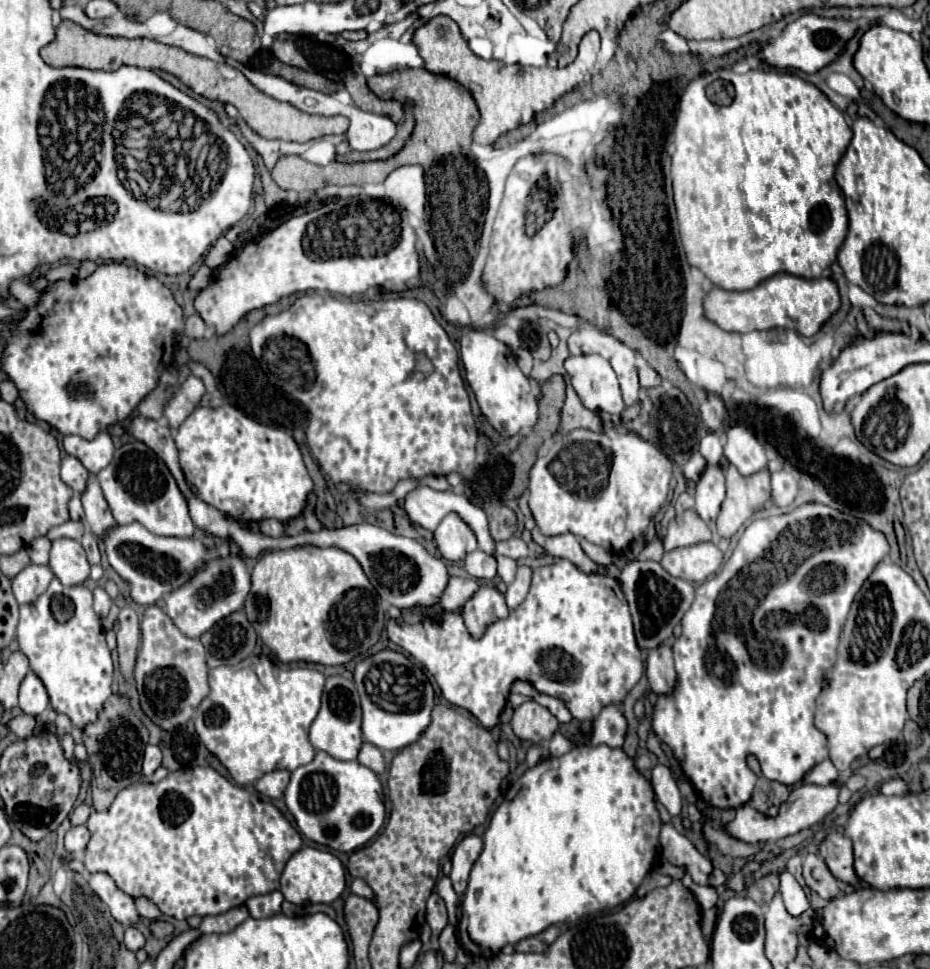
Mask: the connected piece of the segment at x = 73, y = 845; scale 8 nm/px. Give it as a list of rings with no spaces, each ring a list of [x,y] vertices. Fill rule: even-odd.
[[[86,825],[72,827],[72,829],[66,833],[66,851],[80,855],[80,853],[86,849],[88,841],[90,841],[90,831],[88,831]]]

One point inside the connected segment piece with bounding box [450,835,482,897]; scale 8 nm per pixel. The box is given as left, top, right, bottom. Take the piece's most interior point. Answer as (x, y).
(467, 851)

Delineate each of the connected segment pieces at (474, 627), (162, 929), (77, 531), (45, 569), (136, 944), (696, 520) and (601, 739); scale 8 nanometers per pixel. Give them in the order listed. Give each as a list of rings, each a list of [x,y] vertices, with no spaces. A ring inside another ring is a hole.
[[[482,585],[464,605],[464,623],[470,631],[470,635],[480,637],[496,619],[506,619],[510,613],[510,607],[506,605],[504,593],[500,593],[496,587]]]
[[[154,921],[150,925],[150,931],[154,933],[156,939],[164,939],[164,937],[170,937],[174,933],[174,925],[168,921]]]
[[[68,521],[68,523],[62,523],[58,527],[52,527],[48,531],[48,539],[50,541],[56,541],[60,537],[70,537],[70,539],[80,539],[84,533],[84,525],[82,523],[76,523],[76,521]]]
[[[30,563],[28,567],[24,567],[14,579],[12,579],[12,591],[16,601],[22,603],[32,603],[36,601],[50,585],[50,581],[54,579],[54,573],[50,571],[48,565],[36,565]]]
[[[126,927],[126,933],[124,933],[124,945],[126,945],[132,953],[136,953],[138,949],[142,949],[144,943],[146,943],[146,939],[144,939],[144,935],[142,935],[136,927]]]
[[[688,509],[670,521],[664,535],[664,551],[672,551],[676,547],[690,547],[704,541],[710,541],[710,529],[694,509]]]
[[[620,705],[604,707],[602,713],[592,723],[592,739],[588,745],[608,745],[608,747],[622,747],[628,733],[628,721],[620,709]]]

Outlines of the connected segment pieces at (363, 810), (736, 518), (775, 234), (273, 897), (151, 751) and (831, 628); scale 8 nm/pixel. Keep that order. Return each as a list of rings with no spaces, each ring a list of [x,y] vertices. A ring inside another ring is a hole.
[[[318,751],[316,757],[308,763],[292,771],[290,783],[284,793],[284,801],[292,817],[296,819],[296,825],[304,837],[308,837],[314,843],[328,845],[334,851],[354,851],[366,845],[370,839],[376,837],[380,827],[386,819],[386,807],[384,807],[384,793],[382,783],[376,773],[372,773],[368,767],[360,765],[358,761],[338,761],[330,757],[324,751]]]
[[[734,465],[726,469],[726,499],[716,519],[720,537],[730,539],[756,511],[770,501],[770,473],[754,473],[744,477]]]
[[[732,69],[704,73],[688,83],[688,87],[682,95],[682,101],[680,101],[680,117],[676,117],[672,135],[674,135],[674,147],[676,147],[676,151],[672,155],[673,199],[676,203],[678,223],[680,223],[682,245],[684,245],[688,263],[698,267],[716,287],[728,289],[728,291],[746,291],[746,289],[756,287],[760,281],[764,281],[776,273],[782,273],[782,271],[796,275],[796,277],[804,277],[804,279],[816,279],[832,265],[832,261],[836,261],[836,253],[846,237],[848,215],[846,215],[844,195],[842,195],[838,183],[834,181],[834,169],[852,139],[852,131],[844,119],[844,113],[838,107],[834,107],[830,103],[830,99],[816,85],[812,85],[792,73],[776,73],[776,71],[762,71],[762,69],[752,69],[748,73],[734,73]],[[714,79],[726,79],[726,81],[734,83],[736,97],[730,107],[718,107],[712,101],[708,101],[704,89]]]
[[[274,891],[274,893],[268,893],[268,895],[250,897],[246,901],[246,907],[248,907],[248,911],[254,919],[264,919],[264,917],[272,917],[272,915],[282,913],[282,901],[284,901],[282,893]]]
[[[148,745],[146,747],[146,753],[144,753],[144,763],[142,763],[142,771],[146,777],[152,777],[154,771],[162,765],[162,753],[160,753],[160,747],[156,745]]]
[[[806,503],[796,507],[790,513],[778,515],[778,517],[768,517],[768,519],[756,519],[750,523],[740,537],[732,557],[726,561],[726,565],[708,581],[704,581],[696,589],[696,597],[692,607],[686,611],[682,617],[682,635],[676,637],[672,651],[674,651],[674,663],[676,663],[676,687],[670,695],[658,695],[656,705],[652,707],[652,729],[658,735],[662,743],[666,743],[672,751],[674,757],[678,759],[684,775],[692,781],[696,791],[700,793],[702,801],[710,807],[716,809],[738,809],[746,805],[752,799],[754,785],[756,785],[756,775],[748,769],[746,765],[746,755],[754,753],[762,765],[762,773],[770,781],[778,781],[784,785],[794,785],[798,783],[816,763],[824,761],[828,757],[828,743],[824,733],[820,733],[814,727],[814,701],[822,689],[822,673],[834,665],[836,659],[836,647],[838,647],[838,637],[844,627],[846,615],[850,611],[850,605],[860,591],[862,583],[868,579],[872,569],[882,561],[884,555],[888,555],[888,543],[886,537],[880,531],[874,531],[866,521],[860,521],[852,515],[840,513],[832,507],[820,505],[820,503]]]

